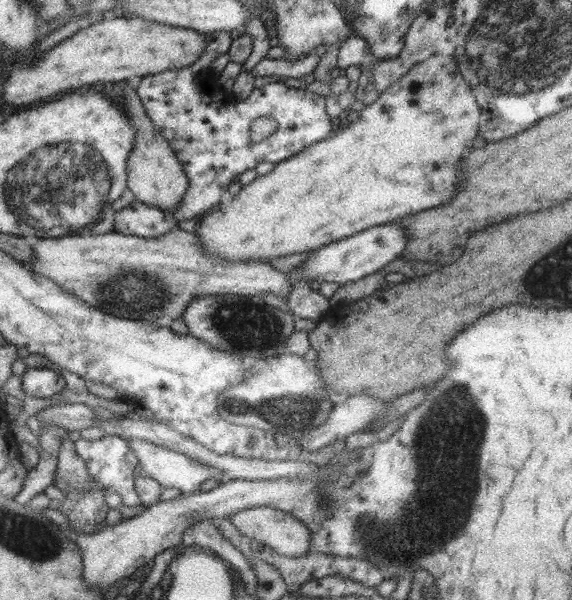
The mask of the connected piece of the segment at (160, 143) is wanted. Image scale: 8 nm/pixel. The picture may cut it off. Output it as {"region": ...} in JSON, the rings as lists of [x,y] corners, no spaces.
{"region":[[[126,81],[104,83],[100,93],[114,101],[126,113],[126,119],[134,127],[133,150],[126,158],[126,186],[135,196],[136,200],[144,204],[158,207],[159,209],[174,210],[186,188],[188,188],[188,179],[184,169],[180,167],[180,161],[176,159],[174,152],[170,149],[168,141],[155,130],[153,122],[148,118],[141,99],[134,89]]]}

